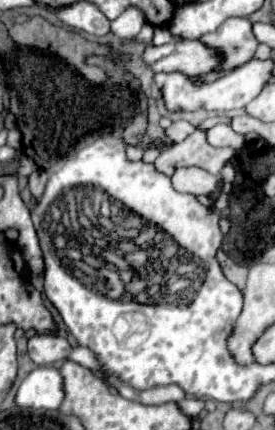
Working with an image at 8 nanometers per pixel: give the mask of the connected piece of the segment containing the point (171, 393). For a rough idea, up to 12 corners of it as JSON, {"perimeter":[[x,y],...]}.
{"perimeter":[[107,381],[121,397],[141,405],[179,403],[185,397],[177,385],[137,391],[119,381]]}

